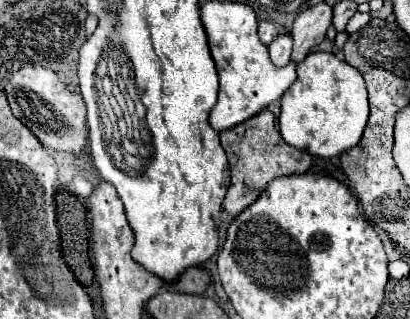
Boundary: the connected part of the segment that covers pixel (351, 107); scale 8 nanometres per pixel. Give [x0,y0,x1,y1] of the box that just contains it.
[279,51,369,159]

